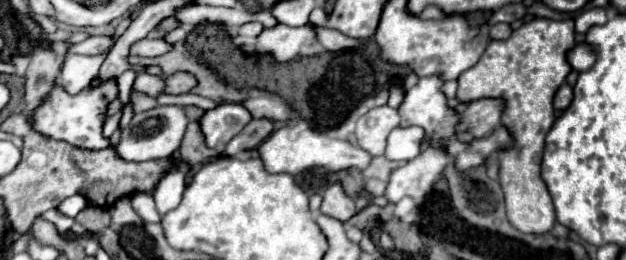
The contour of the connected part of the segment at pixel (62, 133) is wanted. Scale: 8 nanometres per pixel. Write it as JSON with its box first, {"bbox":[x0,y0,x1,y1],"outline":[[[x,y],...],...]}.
{"bbox":[34,80,118,150],"outline":[[[114,80],[104,82],[98,88],[86,88],[76,96],[70,96],[62,90],[62,86],[56,86],[52,94],[46,98],[46,102],[34,112],[34,126],[40,130],[40,134],[56,138],[56,140],[66,140],[72,146],[80,148],[94,148],[102,150],[108,148],[110,142],[108,138],[102,136],[102,116],[106,110],[106,104],[118,94],[118,86]]]}

